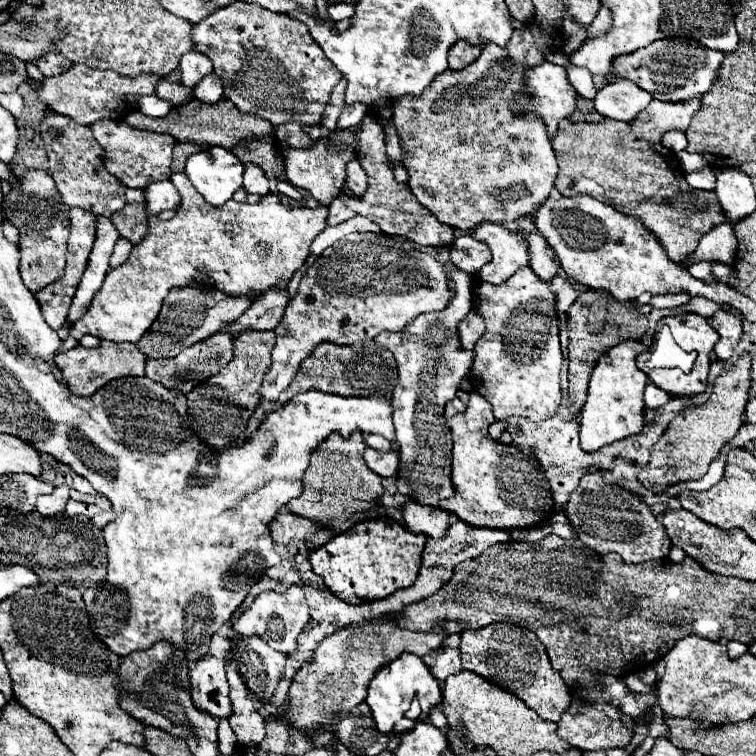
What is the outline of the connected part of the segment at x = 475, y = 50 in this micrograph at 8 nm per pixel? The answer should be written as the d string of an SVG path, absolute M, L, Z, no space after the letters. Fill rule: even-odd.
M465 41L463 43L455 43L451 49L449 49L449 69L453 71L459 71L463 67L467 67L469 63L473 63L479 53L483 51L483 45L477 45L477 47L469 47Z

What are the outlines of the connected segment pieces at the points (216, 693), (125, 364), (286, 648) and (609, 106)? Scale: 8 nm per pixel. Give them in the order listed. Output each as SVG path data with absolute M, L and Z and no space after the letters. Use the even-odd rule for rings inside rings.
M205 655L189 665L193 703L197 703L201 711L211 711L219 719L229 717L231 711L225 673L225 659L217 659L213 655Z
M103 339L101 345L95 349L85 349L81 345L77 345L69 351L61 351L61 353L57 353L57 359L55 359L55 363L61 367L61 371L65 375L65 381L79 395L93 395L99 387L103 387L105 383L109 383L111 379L117 379L117 377L145 375L147 361L149 361L149 357L143 355L135 343L115 343L115 341L107 341L107 339Z
M291 585L287 591L265 591L255 597L249 609L233 623L237 635L261 635L273 649L281 653L293 653L297 649L297 637L309 623L309 605L301 585Z
M615 77L613 83L607 83L603 89L597 91L597 97L593 99L597 113L603 117L611 117L617 121L629 121L635 119L641 109L649 105L653 97L639 89L633 81Z

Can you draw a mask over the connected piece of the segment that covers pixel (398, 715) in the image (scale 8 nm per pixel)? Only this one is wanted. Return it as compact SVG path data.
M401 653L397 659L383 665L375 673L375 677L369 683L369 693L367 693L365 703L371 707L371 715L373 715L375 725L381 733L405 733L405 731L413 729L413 721L405 717L413 697L419 697L419 703L421 703L421 717L419 719L421 721L427 719L429 709L433 705L441 703L439 681L433 677L433 673L423 663L421 657L417 657L413 653Z

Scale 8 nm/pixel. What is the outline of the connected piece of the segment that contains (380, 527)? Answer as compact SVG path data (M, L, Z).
M385 517L365 519L351 529L333 537L319 549L309 553L311 567L323 577L325 585L347 603L365 603L383 599L401 587L415 583L421 565L425 535L407 531L399 523L389 523Z

